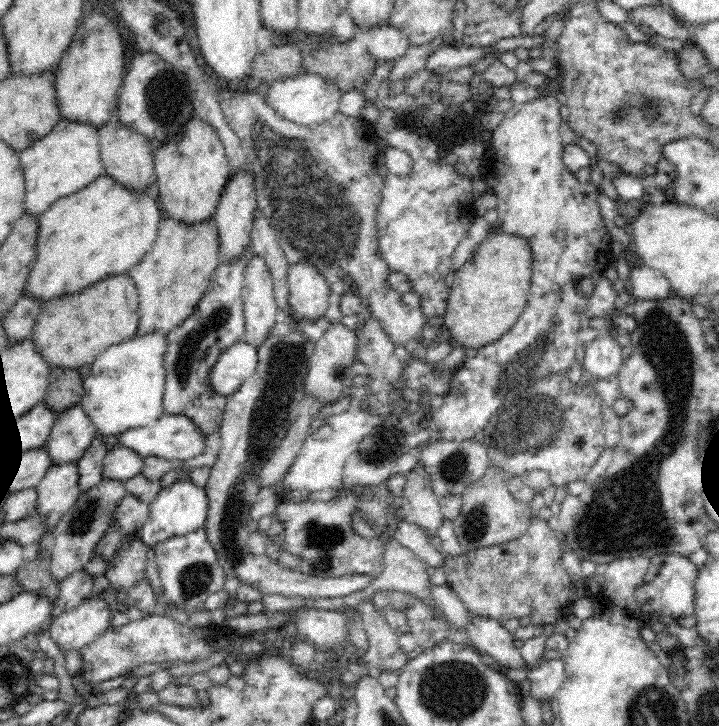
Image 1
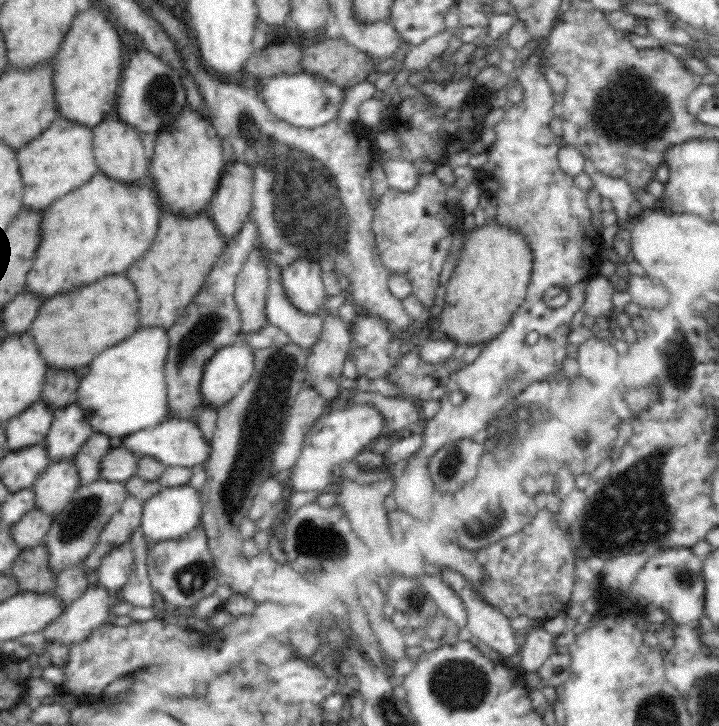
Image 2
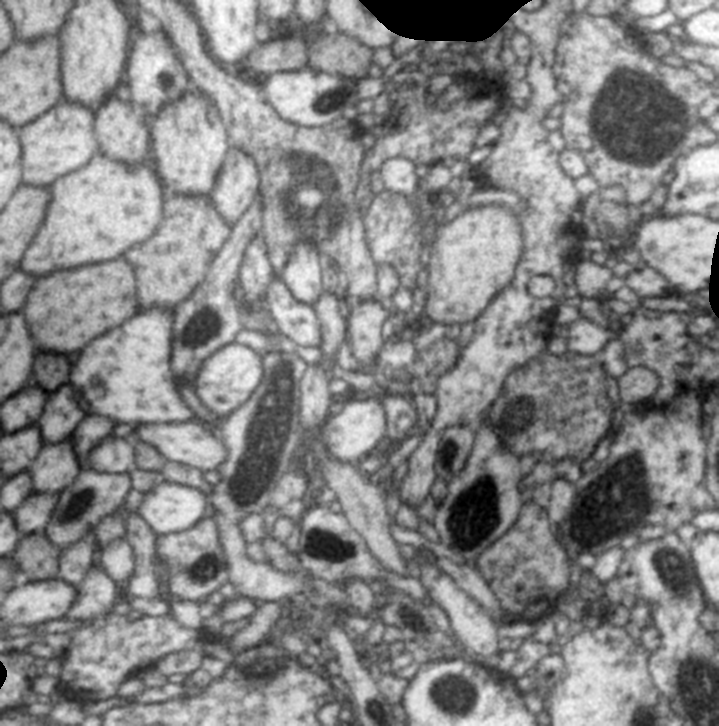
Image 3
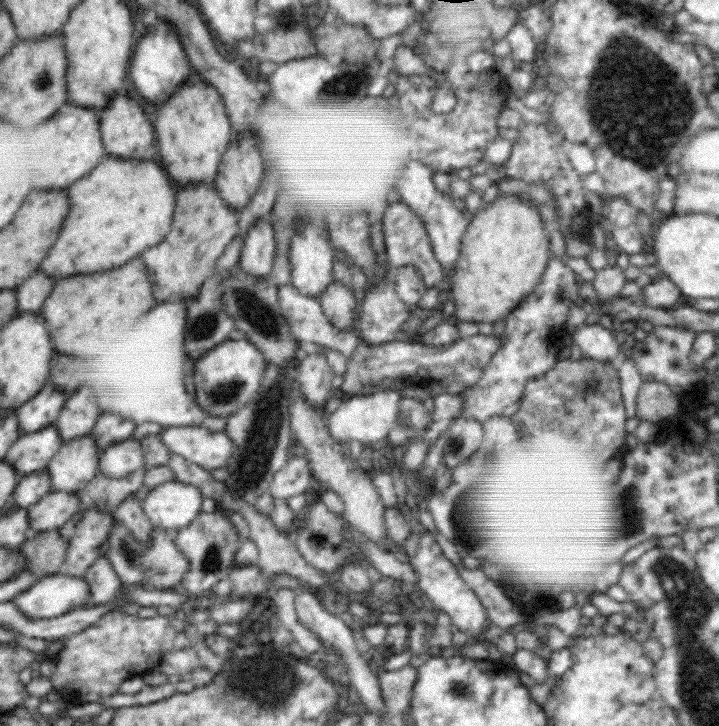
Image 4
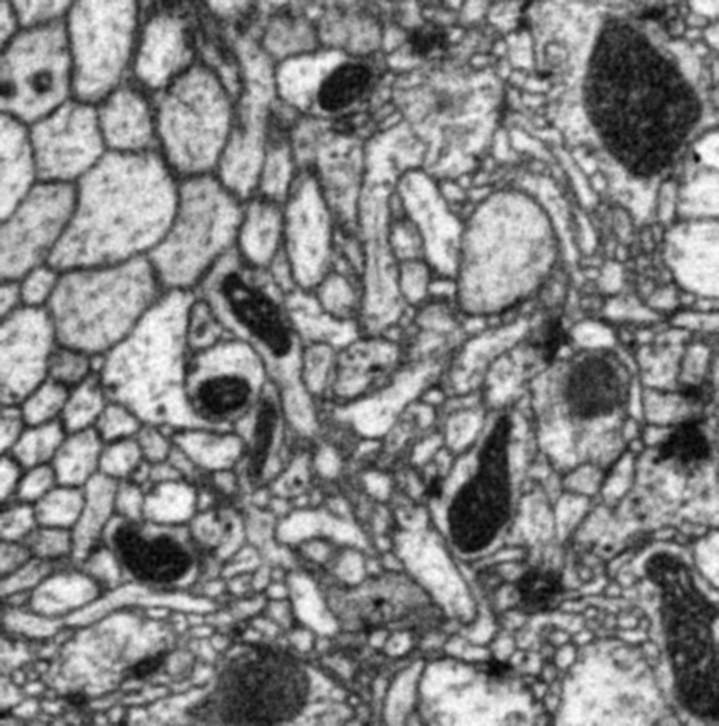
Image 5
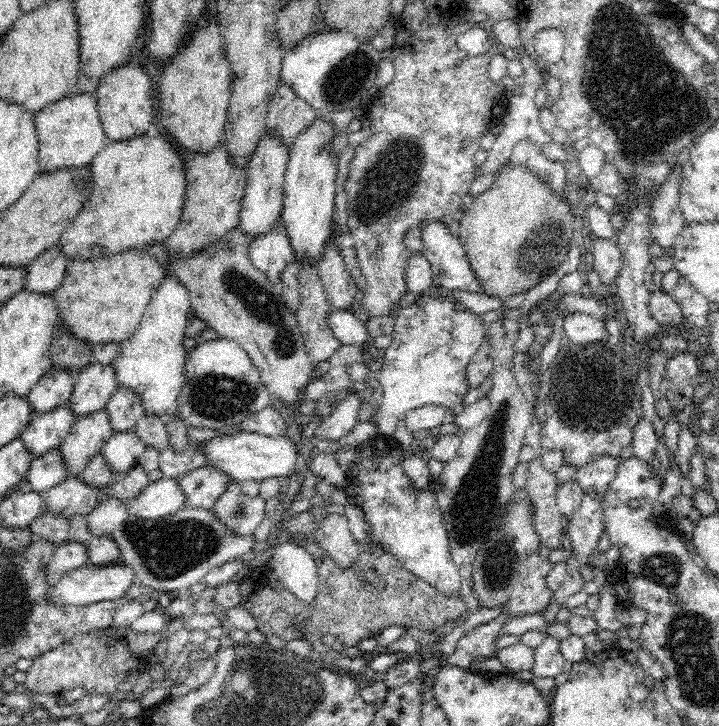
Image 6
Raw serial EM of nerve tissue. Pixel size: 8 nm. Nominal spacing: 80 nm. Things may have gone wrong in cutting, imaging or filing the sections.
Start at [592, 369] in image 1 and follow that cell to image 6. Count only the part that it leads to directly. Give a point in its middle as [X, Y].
[581, 329]

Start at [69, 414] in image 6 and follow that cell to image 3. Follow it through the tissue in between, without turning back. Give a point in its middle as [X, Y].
[15, 452]

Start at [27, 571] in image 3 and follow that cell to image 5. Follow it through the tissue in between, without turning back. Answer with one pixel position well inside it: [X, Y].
[45, 543]

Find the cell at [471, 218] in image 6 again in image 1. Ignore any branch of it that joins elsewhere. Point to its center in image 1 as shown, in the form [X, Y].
[489, 293]

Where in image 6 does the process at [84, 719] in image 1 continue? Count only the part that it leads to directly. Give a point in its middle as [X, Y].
[259, 702]

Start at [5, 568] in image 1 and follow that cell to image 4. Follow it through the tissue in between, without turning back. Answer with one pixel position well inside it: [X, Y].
[13, 531]

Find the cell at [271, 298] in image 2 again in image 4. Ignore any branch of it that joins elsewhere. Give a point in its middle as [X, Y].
[304, 315]

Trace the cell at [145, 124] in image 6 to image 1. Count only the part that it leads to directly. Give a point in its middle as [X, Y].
[127, 157]

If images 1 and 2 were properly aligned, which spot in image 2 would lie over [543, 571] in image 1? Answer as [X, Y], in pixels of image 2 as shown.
[548, 567]

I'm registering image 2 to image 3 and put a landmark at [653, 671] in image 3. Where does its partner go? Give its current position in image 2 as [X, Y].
[664, 673]

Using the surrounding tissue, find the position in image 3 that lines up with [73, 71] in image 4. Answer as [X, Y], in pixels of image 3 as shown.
[71, 61]

